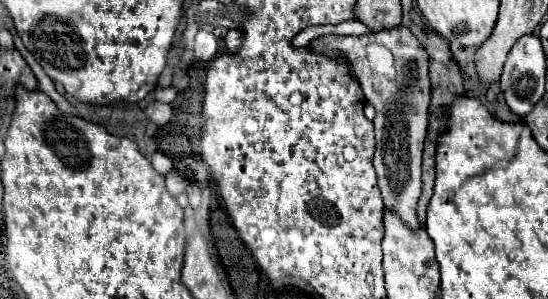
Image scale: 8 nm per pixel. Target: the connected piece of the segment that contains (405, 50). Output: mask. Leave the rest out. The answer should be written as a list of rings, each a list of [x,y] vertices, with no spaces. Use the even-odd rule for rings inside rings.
[[[403,25],[383,29],[369,35],[321,35],[309,43],[309,49],[333,57],[333,59],[345,59],[351,65],[351,77],[359,81],[365,99],[369,105],[373,105],[377,117],[375,117],[375,171],[379,179],[379,189],[385,207],[391,207],[411,229],[417,229],[417,199],[421,195],[421,155],[423,155],[423,141],[427,133],[427,121],[429,121],[429,101],[431,101],[431,85],[429,85],[429,55],[425,53],[423,45],[417,41],[417,37],[405,29]],[[369,43],[379,43],[387,47],[393,53],[395,59],[395,79],[387,79],[383,75],[377,75],[367,61],[365,47]]]

